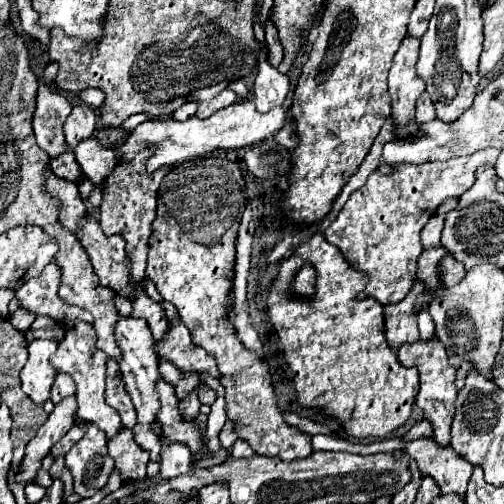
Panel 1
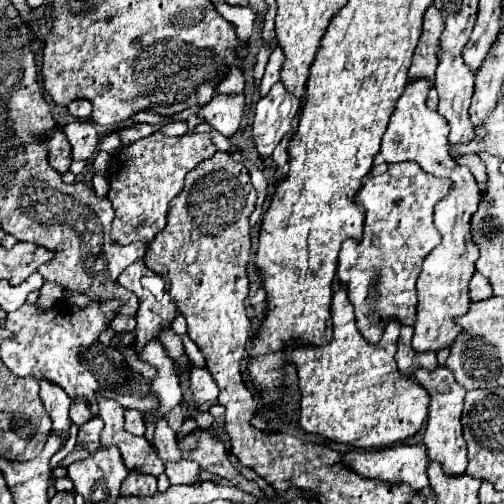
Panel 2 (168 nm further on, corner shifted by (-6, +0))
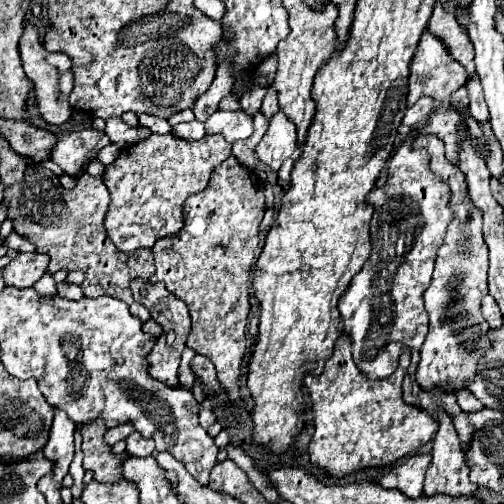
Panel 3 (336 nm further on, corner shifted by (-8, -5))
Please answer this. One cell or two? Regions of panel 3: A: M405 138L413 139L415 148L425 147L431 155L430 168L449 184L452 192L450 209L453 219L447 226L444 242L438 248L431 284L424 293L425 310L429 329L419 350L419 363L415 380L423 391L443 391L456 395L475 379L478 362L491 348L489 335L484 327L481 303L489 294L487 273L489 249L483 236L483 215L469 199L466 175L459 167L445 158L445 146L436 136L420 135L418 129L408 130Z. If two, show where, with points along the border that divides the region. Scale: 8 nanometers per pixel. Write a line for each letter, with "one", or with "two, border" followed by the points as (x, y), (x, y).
A: one

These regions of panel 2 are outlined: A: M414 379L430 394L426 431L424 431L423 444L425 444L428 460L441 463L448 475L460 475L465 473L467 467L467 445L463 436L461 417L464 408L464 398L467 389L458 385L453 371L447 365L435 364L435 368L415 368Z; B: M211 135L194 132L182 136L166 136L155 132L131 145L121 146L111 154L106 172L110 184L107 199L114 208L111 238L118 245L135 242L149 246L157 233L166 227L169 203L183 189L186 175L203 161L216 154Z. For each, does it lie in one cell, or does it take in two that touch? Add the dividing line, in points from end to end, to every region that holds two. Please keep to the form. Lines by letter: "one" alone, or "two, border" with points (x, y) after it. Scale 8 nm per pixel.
A: one
B: one

